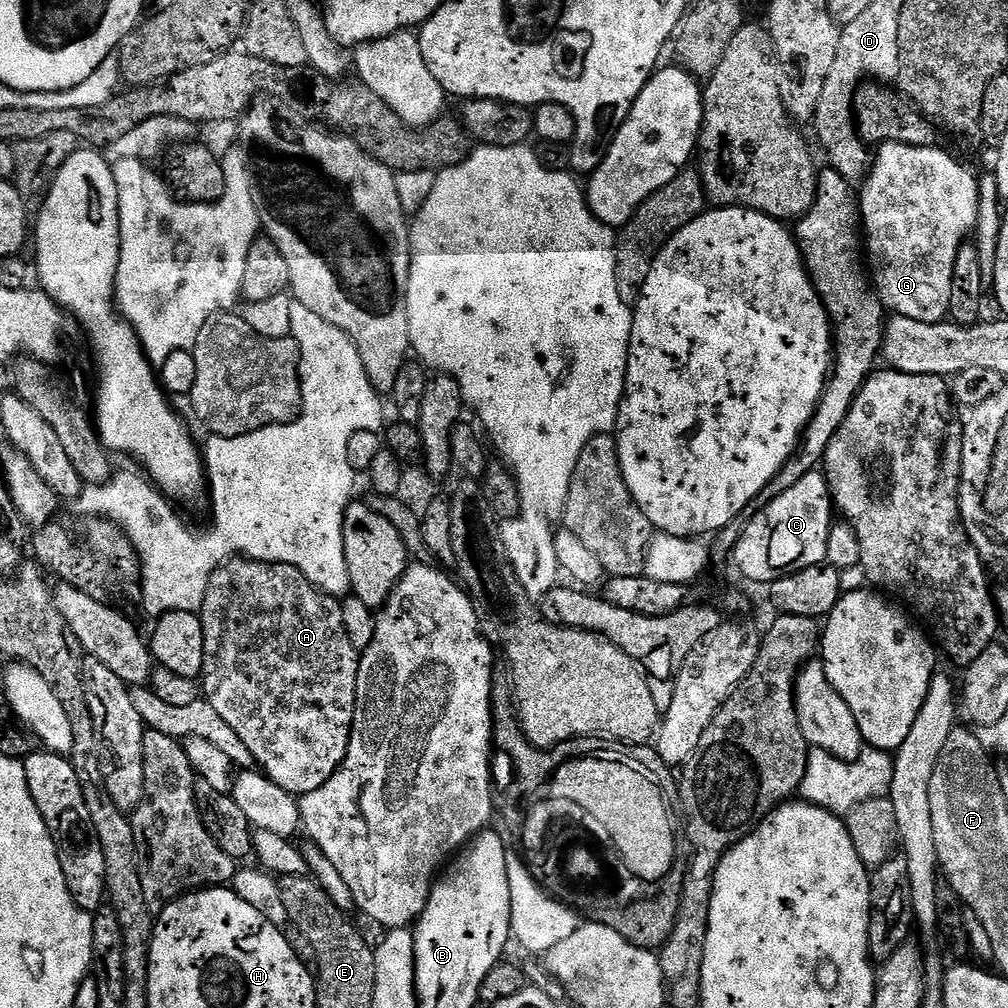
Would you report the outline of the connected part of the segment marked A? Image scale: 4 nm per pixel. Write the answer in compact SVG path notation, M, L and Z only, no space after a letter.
M233 558L226 564L221 564L214 570L208 583L204 605L198 613L202 630L205 634L205 658L202 675L202 696L214 710L246 742L246 750L255 758L257 765L273 784L282 786L282 790L291 792L299 798L318 790L340 768L340 763L346 758L350 746L350 734L354 722L354 706L358 690L358 666L360 657L358 650L350 642L346 634L346 622L342 622L343 603L337 597L321 592L298 570L289 564L271 564L261 560Z

